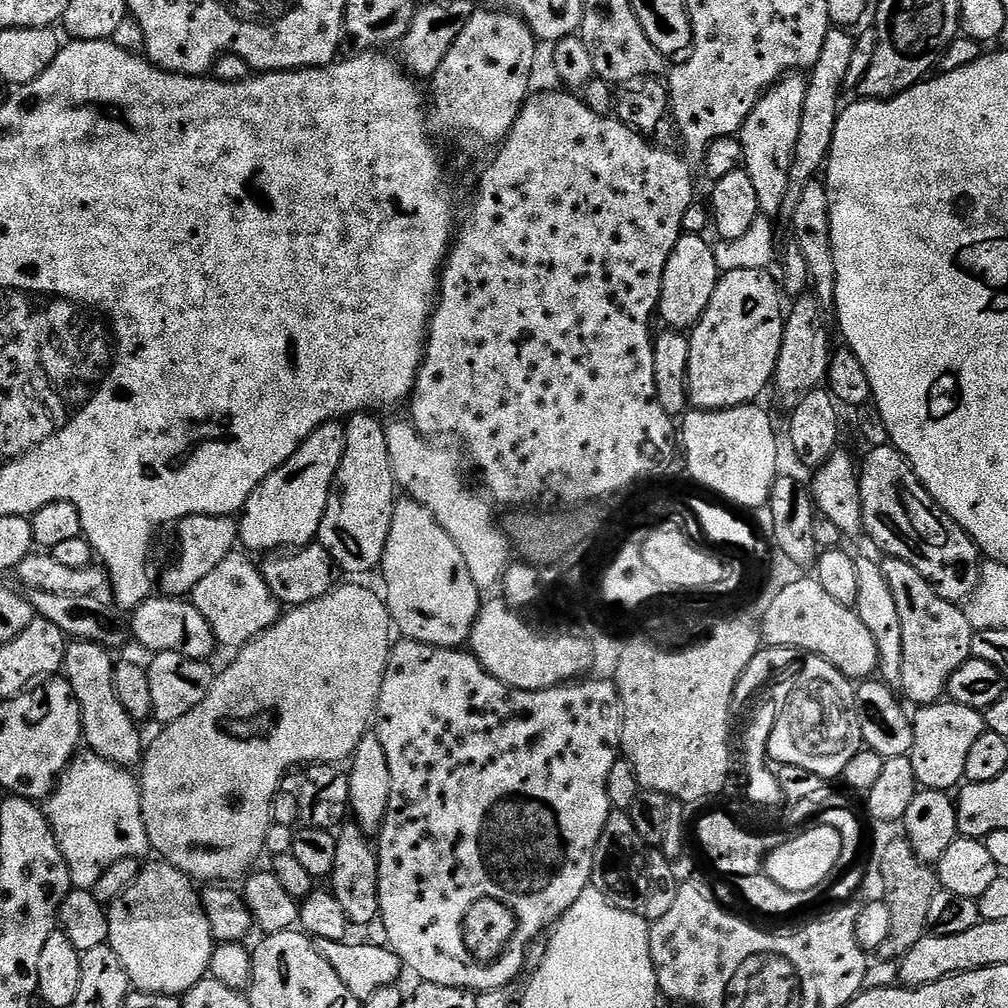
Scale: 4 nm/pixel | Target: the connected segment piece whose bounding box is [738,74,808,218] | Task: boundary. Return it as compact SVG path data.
M800 74L784 76L765 91L746 122L740 127L738 139L743 148L742 168L748 172L757 194L757 206L763 215L776 218L786 195L794 146L798 142L798 126L802 126L802 106L806 103L807 79Z

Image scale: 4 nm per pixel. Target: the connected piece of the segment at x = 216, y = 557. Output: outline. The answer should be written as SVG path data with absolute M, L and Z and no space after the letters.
M198 514L197 516L186 516L179 521L176 532L176 557L172 560L172 565L158 576L158 588L165 596L175 596L177 598L187 597L237 547L238 544L238 524L231 516L207 516Z

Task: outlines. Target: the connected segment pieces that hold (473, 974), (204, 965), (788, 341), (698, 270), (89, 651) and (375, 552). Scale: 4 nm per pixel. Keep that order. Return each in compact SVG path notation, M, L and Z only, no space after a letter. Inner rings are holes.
M400 638L391 645L388 654L388 665L386 666L386 674L382 682L382 690L376 697L376 714L374 717L374 734L382 742L382 750L386 750L386 762L390 762L390 798L386 806L386 814L384 822L380 826L378 833L378 878L380 879L380 914L379 920L386 926L386 938L388 939L387 947L391 948L392 953L400 959L401 965L406 966L425 984L437 984L438 986L454 986L455 988L466 988L470 992L477 994L481 992L489 992L490 990L498 990L499 988L507 989L508 983L519 974L525 971L527 965L527 950L524 940L537 940L544 933L545 928L553 927L555 923L564 916L566 910L570 910L570 906L574 906L574 902L578 902L578 898L583 892L590 887L592 883L592 855L596 849L598 838L602 838L602 830L606 826L606 818L614 810L610 798L606 794L606 778L610 778L610 770L614 766L614 762L618 759L620 747L620 731L624 729L624 709L620 707L620 692L617 690L615 683L611 679L608 680L588 680L583 682L569 682L560 685L559 688L547 688L546 690L518 690L506 686L502 682L498 682L498 678L494 678L491 674L477 662L475 656L468 650L457 650L455 648L436 648L432 644L423 644L417 640L409 640ZM484 892L488 892L488 896L500 896L500 900L508 900L508 904L513 905L515 915L519 917L520 922L516 924L515 943L512 944L512 950L518 950L521 954L517 956L504 957L504 960L492 968L483 969L479 965L473 964L469 959L468 953L464 950L464 945L460 941L460 916L464 916L464 908L468 908L468 900L476 900L476 896L484 896Z
M145 863L138 878L134 878L132 885L108 908L110 934L107 944L114 950L114 954L118 954L118 962L122 962L129 985L135 991L180 998L209 975L214 937L208 915L200 901L200 892L192 877L172 864L155 863Z
M815 295L797 296L791 304L792 309L789 307L784 317L782 350L778 354L774 377L776 396L785 410L796 408L803 396L825 383L830 355L828 328L824 325L826 312L816 301Z
M684 234L674 246L670 258L666 262L666 270L662 278L658 316L665 320L672 330L691 330L702 318L710 298L714 294L714 286L722 275L716 264L713 245L704 241L700 234Z
M72 640L64 655L62 676L71 686L80 707L82 740L87 751L106 758L106 762L114 762L120 768L131 769L141 763L146 751L146 740L140 737L140 732L136 729L139 728L137 721L132 720L126 710L122 710L118 694L114 694L116 664L112 656L113 653L101 644Z
M355 412L352 416L347 417L344 424L344 433L346 434L346 450L342 454L342 458L338 462L338 470L336 471L336 477L332 483L332 489L328 495L328 501L326 502L326 510L322 514L322 522L320 523L320 534L318 537L318 543L321 544L325 550L330 554L333 564L341 573L353 572L353 577L360 578L363 572L376 572L380 567L382 558L384 557L384 551L386 550L386 542L388 541L388 535L390 534L390 526L392 525L392 515L396 509L396 502L398 499L398 485L394 474L392 473L392 463L390 462L390 454L388 453L388 447L386 446L386 434L388 429L385 421L379 420L379 415L371 412Z

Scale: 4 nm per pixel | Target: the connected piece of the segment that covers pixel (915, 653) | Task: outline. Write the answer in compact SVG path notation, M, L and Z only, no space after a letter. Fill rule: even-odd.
M890 556L883 561L882 567L890 594L894 594L894 603L898 606L898 622L902 622L899 691L909 705L935 704L947 693L950 674L972 656L972 623L959 603L942 599L910 562Z

